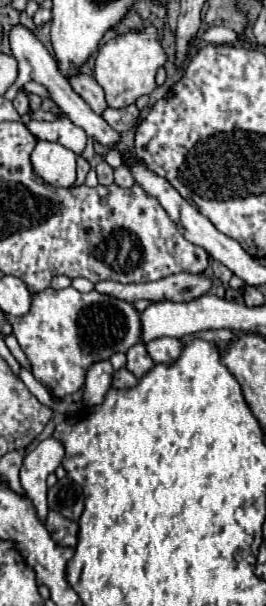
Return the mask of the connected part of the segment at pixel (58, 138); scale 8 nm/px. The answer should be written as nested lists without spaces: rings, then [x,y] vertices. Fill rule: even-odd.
[[[31,118],[27,128],[37,136],[39,140],[49,140],[49,142],[59,142],[65,148],[73,150],[75,154],[81,154],[87,144],[87,134],[83,128],[75,126],[69,118],[61,118],[55,122],[45,122],[45,120],[35,120]]]

